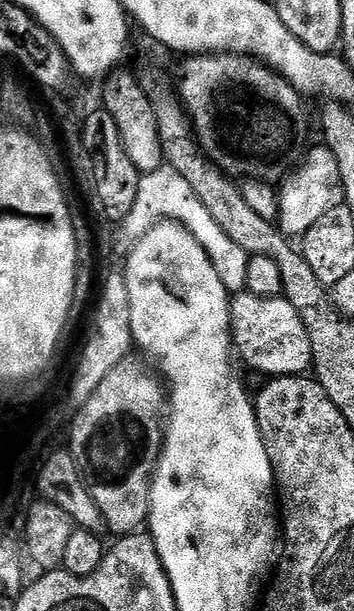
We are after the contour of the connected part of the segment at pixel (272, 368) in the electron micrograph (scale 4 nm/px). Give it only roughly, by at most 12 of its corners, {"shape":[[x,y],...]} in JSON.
{"shape":[[287,298],[231,299],[237,355],[264,376],[300,376],[310,336]]}

